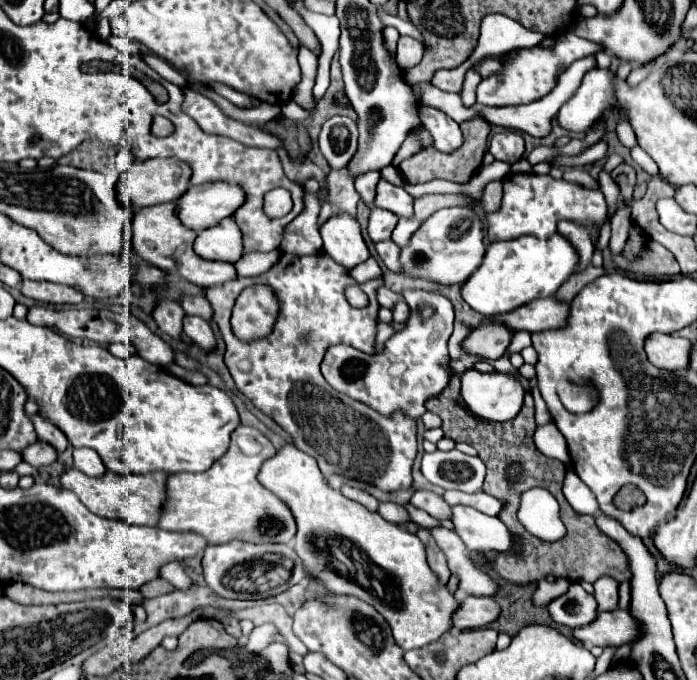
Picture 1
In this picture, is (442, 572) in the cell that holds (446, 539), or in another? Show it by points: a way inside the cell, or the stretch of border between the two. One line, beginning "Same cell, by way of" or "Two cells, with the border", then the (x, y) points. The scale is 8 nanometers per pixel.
Two cells, with the border (432, 542), (438, 547), (438, 550), (442, 550), (446, 554), (448, 568), (452, 574)

